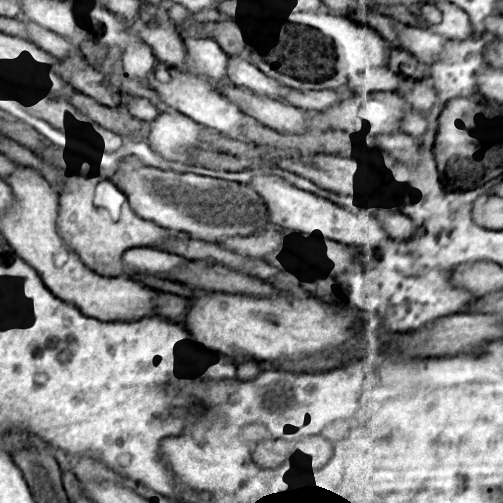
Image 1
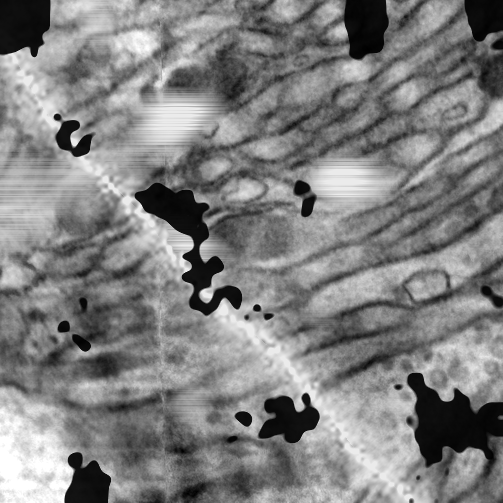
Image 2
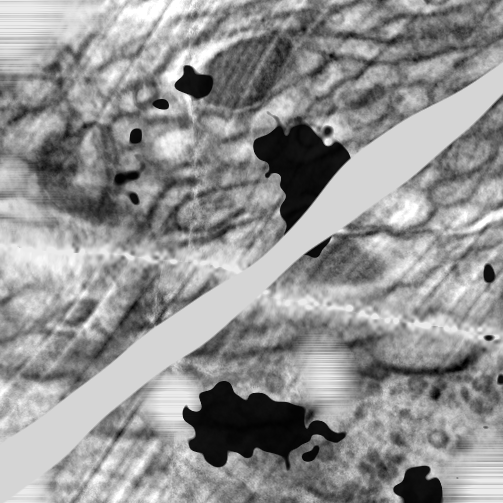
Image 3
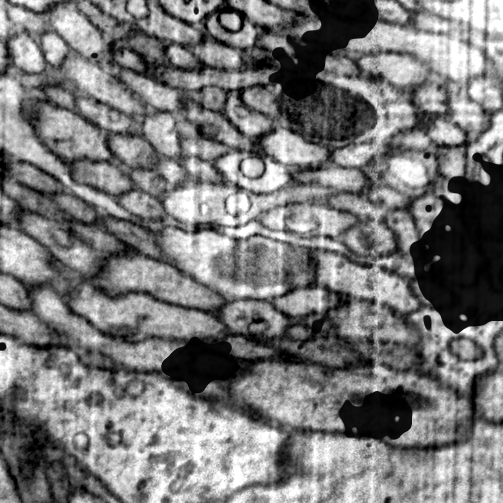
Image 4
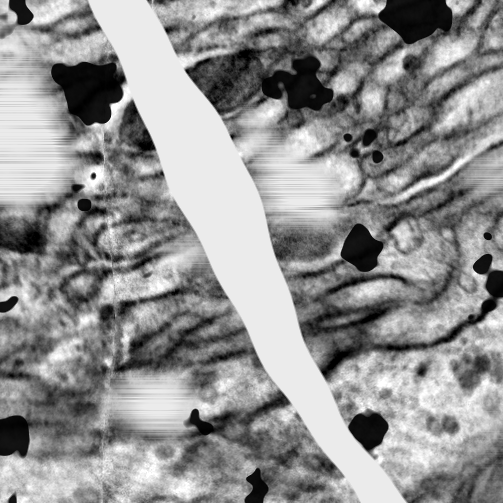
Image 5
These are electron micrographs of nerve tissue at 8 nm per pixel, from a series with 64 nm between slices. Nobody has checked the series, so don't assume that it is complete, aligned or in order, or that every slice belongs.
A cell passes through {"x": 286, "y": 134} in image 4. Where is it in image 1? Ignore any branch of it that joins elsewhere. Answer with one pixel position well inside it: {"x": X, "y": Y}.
{"x": 241, "y": 72}

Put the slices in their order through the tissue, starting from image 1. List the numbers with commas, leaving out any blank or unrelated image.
1, 5, 3, 4, 2

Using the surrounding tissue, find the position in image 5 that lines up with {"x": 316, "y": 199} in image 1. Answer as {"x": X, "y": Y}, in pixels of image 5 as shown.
{"x": 157, "y": 261}

